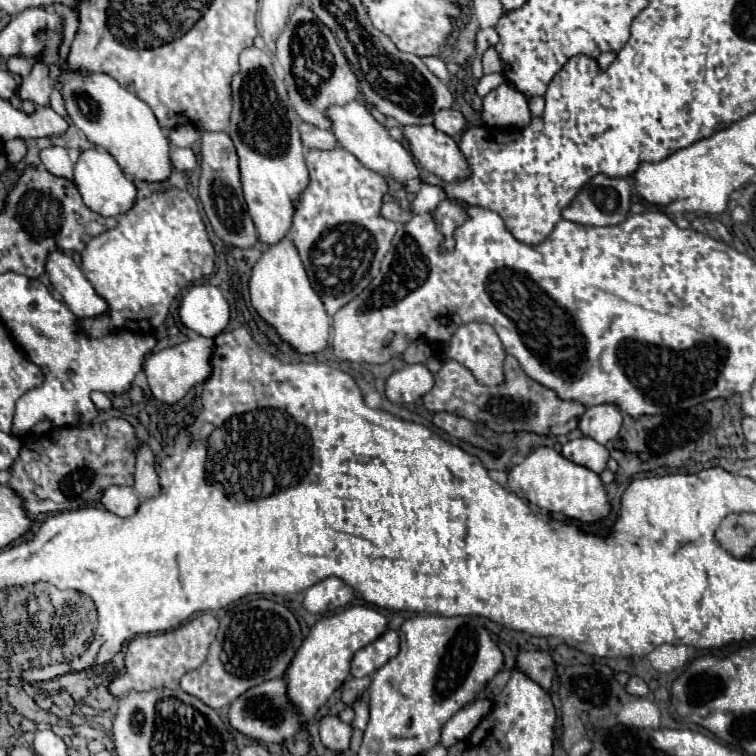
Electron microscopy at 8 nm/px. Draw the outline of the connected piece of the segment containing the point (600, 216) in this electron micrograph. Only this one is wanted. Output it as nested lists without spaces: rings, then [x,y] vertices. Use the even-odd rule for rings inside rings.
[[[597,175],[563,211],[563,219],[587,227],[619,225],[629,217],[631,191],[633,187],[625,179]]]

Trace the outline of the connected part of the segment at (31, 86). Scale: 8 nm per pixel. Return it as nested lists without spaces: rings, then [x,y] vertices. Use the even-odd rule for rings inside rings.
[[[35,61],[31,73],[23,79],[21,87],[19,87],[19,95],[21,99],[29,99],[35,105],[49,105],[49,95],[53,91],[53,83],[49,79],[49,69],[45,67],[45,63]]]

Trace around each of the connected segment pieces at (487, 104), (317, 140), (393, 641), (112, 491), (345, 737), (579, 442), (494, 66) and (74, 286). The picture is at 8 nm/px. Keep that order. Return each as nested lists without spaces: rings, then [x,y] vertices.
[[[503,83],[483,97],[481,119],[491,127],[527,127],[531,121],[531,111],[527,107],[527,97],[513,89],[511,83]]]
[[[301,121],[299,133],[301,133],[301,141],[307,149],[333,149],[333,147],[337,147],[335,135],[331,131],[323,131],[311,123]]]
[[[385,631],[377,641],[359,649],[351,661],[353,677],[373,675],[379,667],[383,667],[389,659],[399,653],[399,635],[395,631]]]
[[[119,485],[105,489],[101,503],[107,511],[111,511],[119,517],[131,517],[139,507],[139,499],[137,499],[135,491],[131,487],[119,487]]]
[[[325,715],[319,721],[319,735],[321,735],[321,743],[335,751],[335,753],[343,753],[349,751],[349,739],[351,739],[353,727],[343,723],[337,715]]]
[[[579,437],[565,443],[561,453],[565,459],[591,469],[593,473],[601,473],[609,461],[607,447],[589,437]]]
[[[489,47],[485,53],[483,53],[483,73],[497,73],[501,71],[503,65],[501,65],[501,57],[497,53],[495,47]]]
[[[53,251],[47,259],[47,275],[53,287],[63,295],[67,307],[79,317],[101,317],[109,311],[107,301],[97,295],[93,285],[87,281],[83,271],[75,265],[69,255]]]

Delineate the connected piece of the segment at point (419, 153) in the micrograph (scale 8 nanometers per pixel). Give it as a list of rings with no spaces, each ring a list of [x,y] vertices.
[[[405,125],[403,135],[409,141],[409,151],[421,163],[423,173],[433,173],[443,181],[469,175],[469,165],[453,137],[437,131],[433,125]]]

